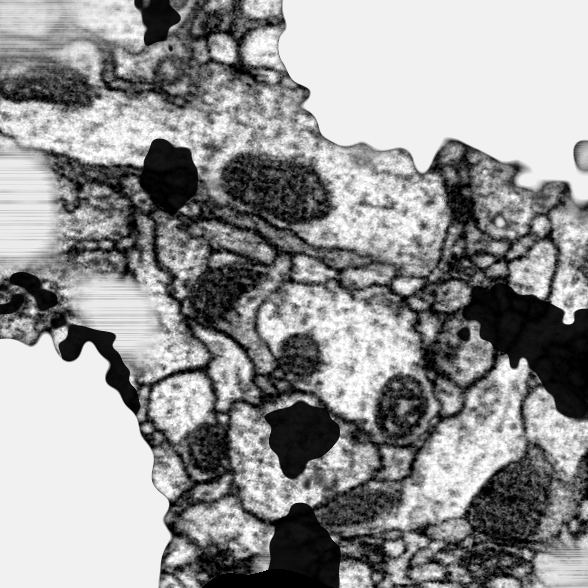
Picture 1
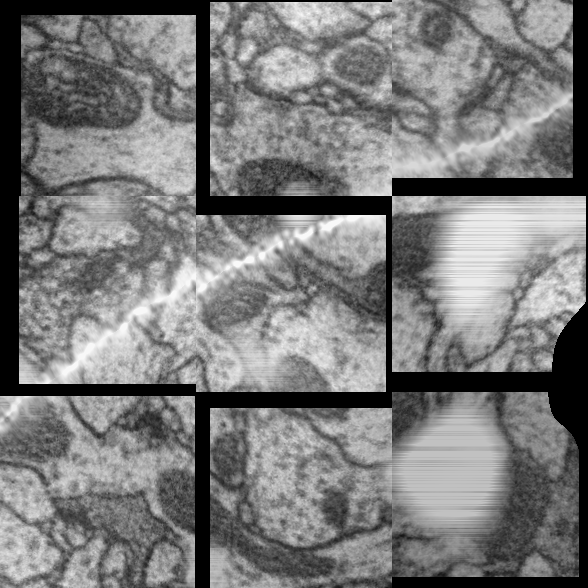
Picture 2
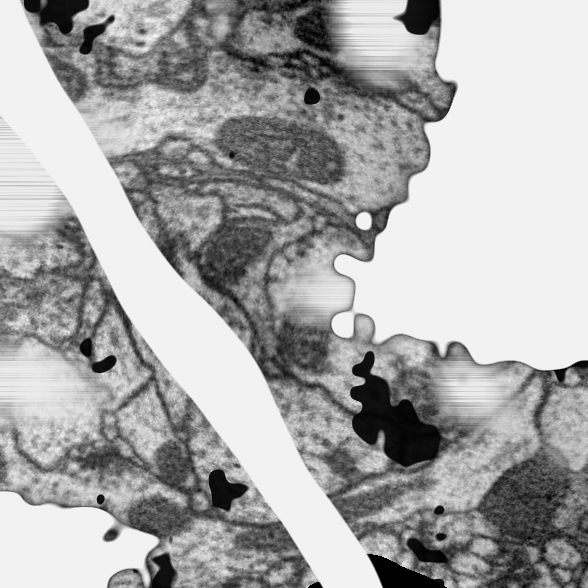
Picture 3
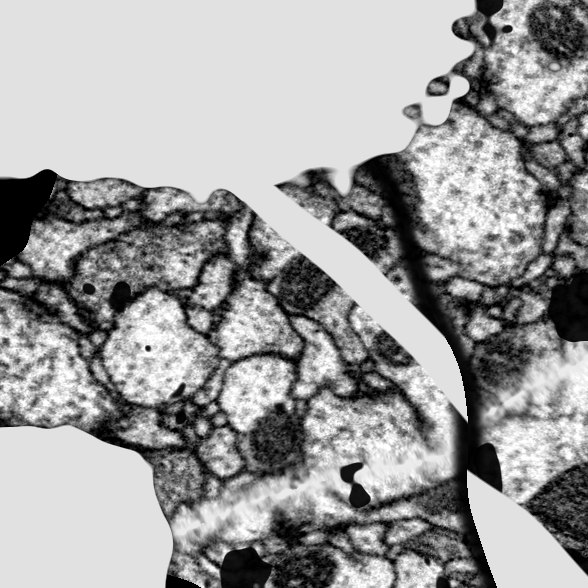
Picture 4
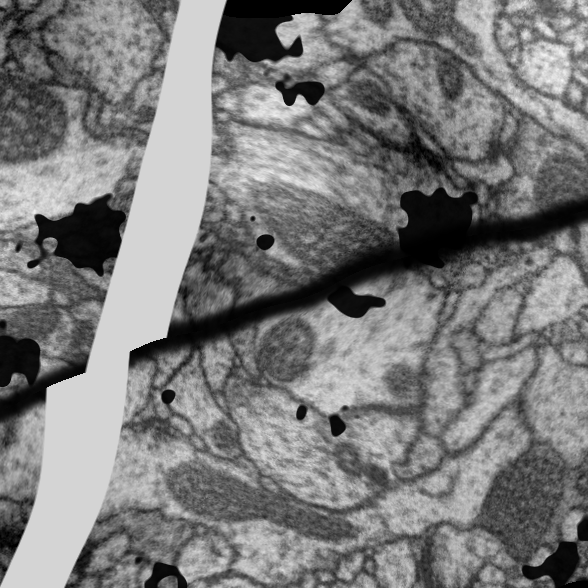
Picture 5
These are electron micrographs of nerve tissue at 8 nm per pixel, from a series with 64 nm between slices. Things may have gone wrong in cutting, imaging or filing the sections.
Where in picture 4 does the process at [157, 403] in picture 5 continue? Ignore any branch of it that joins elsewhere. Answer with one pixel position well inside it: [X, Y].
[209, 393]

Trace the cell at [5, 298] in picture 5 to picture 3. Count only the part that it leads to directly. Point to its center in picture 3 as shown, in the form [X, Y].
[52, 249]

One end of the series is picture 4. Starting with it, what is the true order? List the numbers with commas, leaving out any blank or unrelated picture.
4, 1, 3, 2, 5

